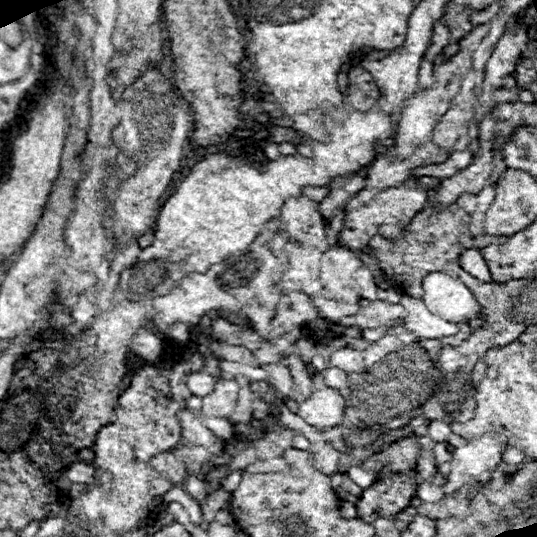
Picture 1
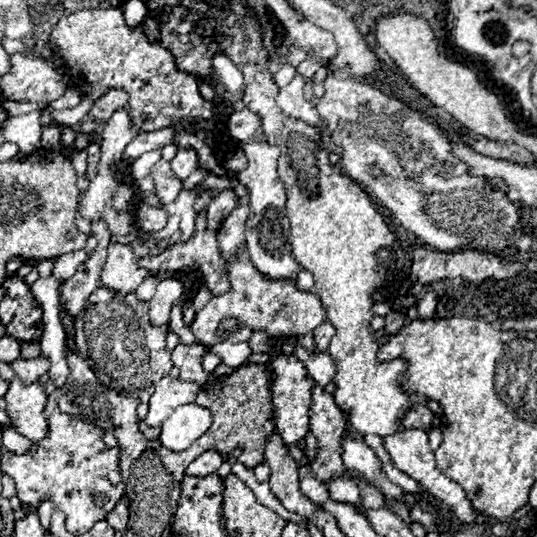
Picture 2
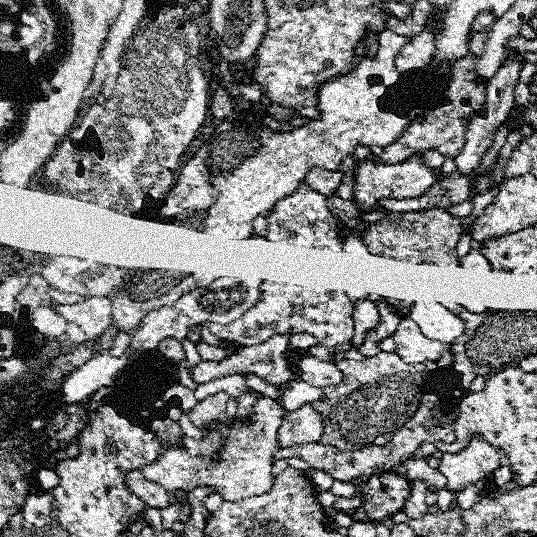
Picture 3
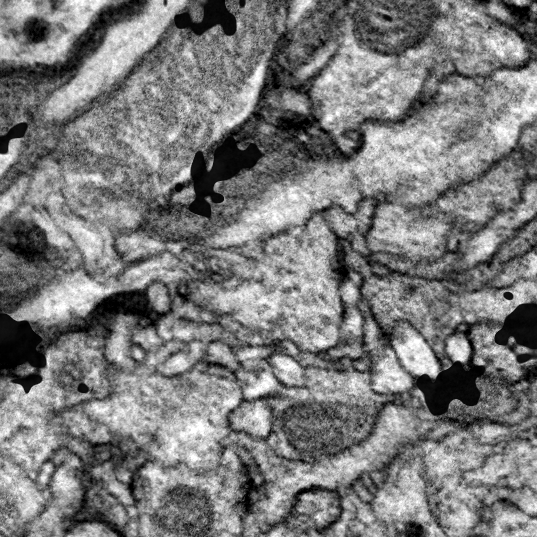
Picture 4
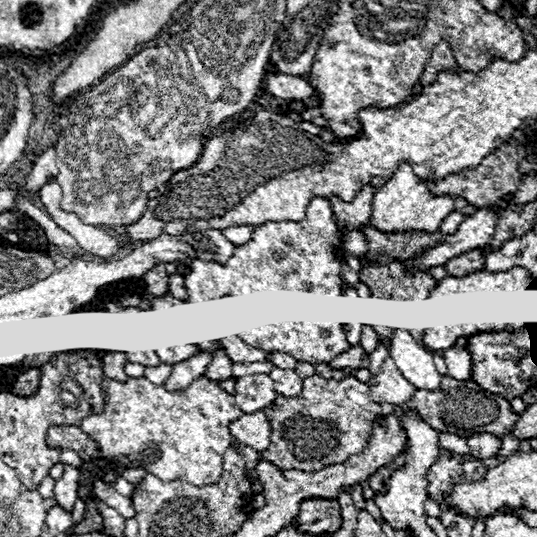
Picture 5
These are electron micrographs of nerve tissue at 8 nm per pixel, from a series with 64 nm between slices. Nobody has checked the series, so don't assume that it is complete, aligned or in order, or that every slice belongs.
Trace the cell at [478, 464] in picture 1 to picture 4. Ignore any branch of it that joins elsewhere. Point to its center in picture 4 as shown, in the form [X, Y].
[409, 504]

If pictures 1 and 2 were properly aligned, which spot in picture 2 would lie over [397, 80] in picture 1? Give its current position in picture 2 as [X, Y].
[404, 452]

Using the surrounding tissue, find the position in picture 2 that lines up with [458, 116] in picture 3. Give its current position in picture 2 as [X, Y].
[349, 484]

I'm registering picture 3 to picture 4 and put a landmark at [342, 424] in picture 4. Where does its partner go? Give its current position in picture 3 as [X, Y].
[387, 403]

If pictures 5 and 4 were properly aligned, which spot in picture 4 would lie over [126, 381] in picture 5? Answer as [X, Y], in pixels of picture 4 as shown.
[126, 364]

